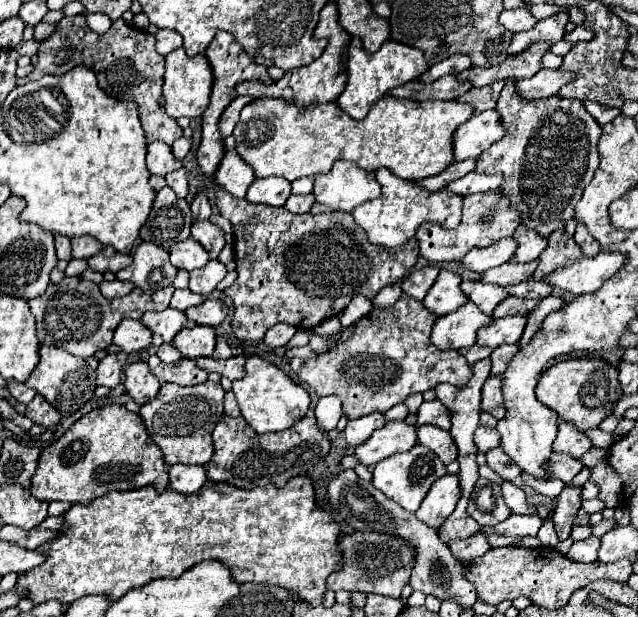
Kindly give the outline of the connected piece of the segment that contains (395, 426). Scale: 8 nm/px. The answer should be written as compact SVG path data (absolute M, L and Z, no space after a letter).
M392 420L378 428L364 444L356 446L356 456L364 466L374 466L392 454L408 452L414 444L416 426L410 426L404 420Z

